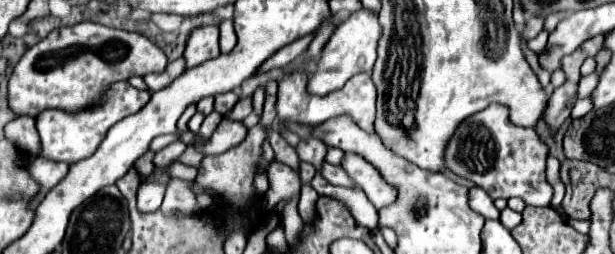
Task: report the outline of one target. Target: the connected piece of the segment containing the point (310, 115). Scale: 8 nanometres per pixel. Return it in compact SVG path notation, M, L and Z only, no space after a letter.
M294 71L278 81L277 118L280 121L294 121L309 126L324 123L330 117L338 117L347 113L368 133L374 131L374 113L376 113L376 85L368 73L354 75L342 89L332 91L328 95L312 95L308 93L308 73Z

